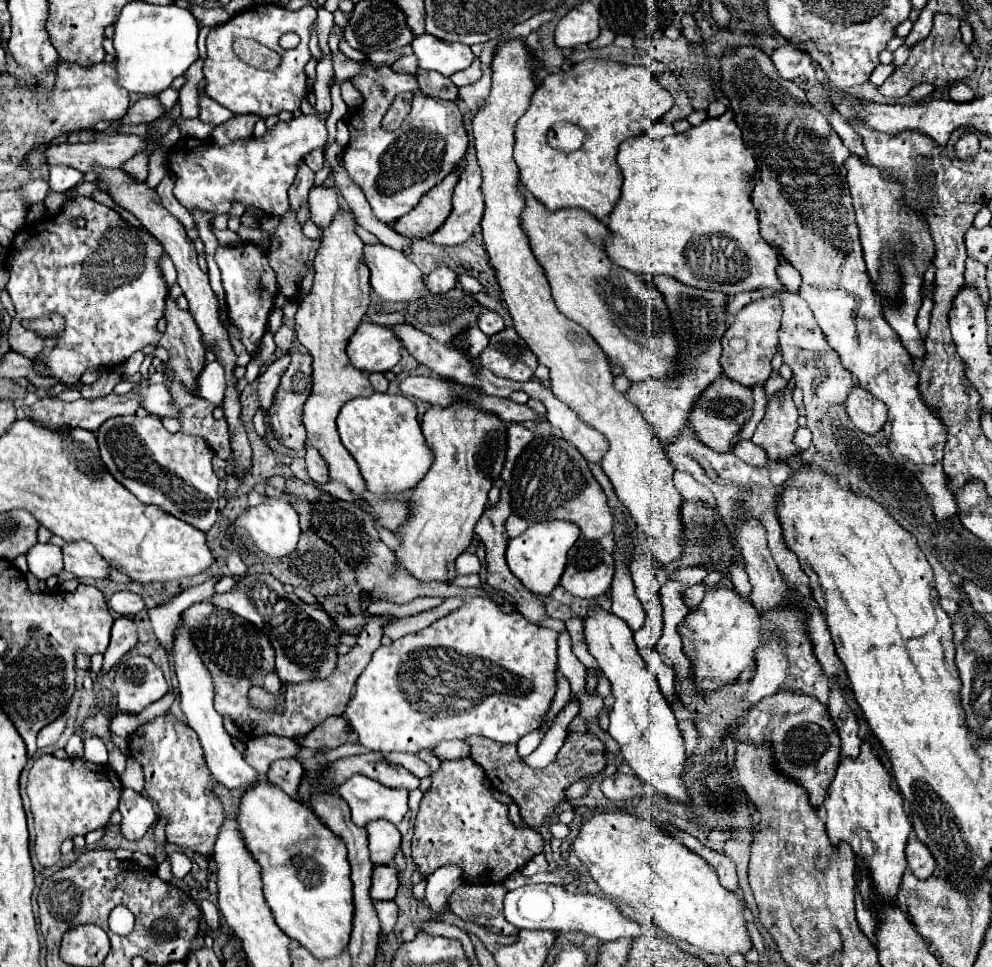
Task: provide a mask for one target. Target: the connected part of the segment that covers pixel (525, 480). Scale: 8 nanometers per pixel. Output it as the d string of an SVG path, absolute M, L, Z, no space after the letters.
M537 436L525 452L519 456L513 468L511 484L511 508L531 522L539 520L569 520L575 522L587 540L601 540L613 532L613 514L607 506L607 498L593 478L585 458L575 446L563 438Z

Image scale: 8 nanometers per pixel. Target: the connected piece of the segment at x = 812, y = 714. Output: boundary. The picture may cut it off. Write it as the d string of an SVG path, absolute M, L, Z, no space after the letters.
M789 690L765 696L759 704L751 708L743 726L741 720L737 720L737 730L733 732L733 736L745 742L769 742L775 748L779 770L805 786L815 808L823 804L827 786L831 784L831 778L835 776L835 766L839 764L841 742L829 710L817 698L795 694Z

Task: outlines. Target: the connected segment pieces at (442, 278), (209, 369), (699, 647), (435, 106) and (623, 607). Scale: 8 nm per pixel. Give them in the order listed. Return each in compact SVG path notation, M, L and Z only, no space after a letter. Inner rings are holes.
M439 266L427 276L427 288L433 294L445 294L447 290L455 288L455 284L457 284L457 274L447 266Z
M213 360L203 368L199 374L199 396L221 406L223 404L223 394L225 394L227 382L225 382L225 370L219 360Z
M725 586L705 594L703 602L685 616L683 626L679 626L679 634L683 638L683 650L691 656L695 666L695 680L705 692L719 690L719 686L737 680L743 670L755 668L759 618L749 602Z
M367 68L351 82L355 82L365 102L347 124L351 142L345 148L343 164L353 182L363 190L375 218L393 224L415 208L421 196L439 184L465 156L469 138L463 128L463 112L455 102L423 96L415 76L395 74L389 68ZM399 92L413 92L413 106L403 124L389 132L381 126L381 120Z
M623 536L619 540L621 548L615 548L613 558L617 564L617 572L613 578L613 586L611 586L611 600L613 600L613 614L619 616L621 620L627 622L627 626L637 632L643 626L645 620L645 610L641 600L635 594L635 584L631 580L629 570L623 566L623 550L627 548L631 536Z

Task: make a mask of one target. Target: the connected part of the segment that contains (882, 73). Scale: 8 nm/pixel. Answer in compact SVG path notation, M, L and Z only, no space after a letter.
M879 64L879 66L875 68L875 72L871 74L871 82L873 82L875 86L881 86L881 84L887 80L887 76L889 76L889 74L893 74L893 70L895 70L895 66L893 66L893 64L889 64L889 66Z

